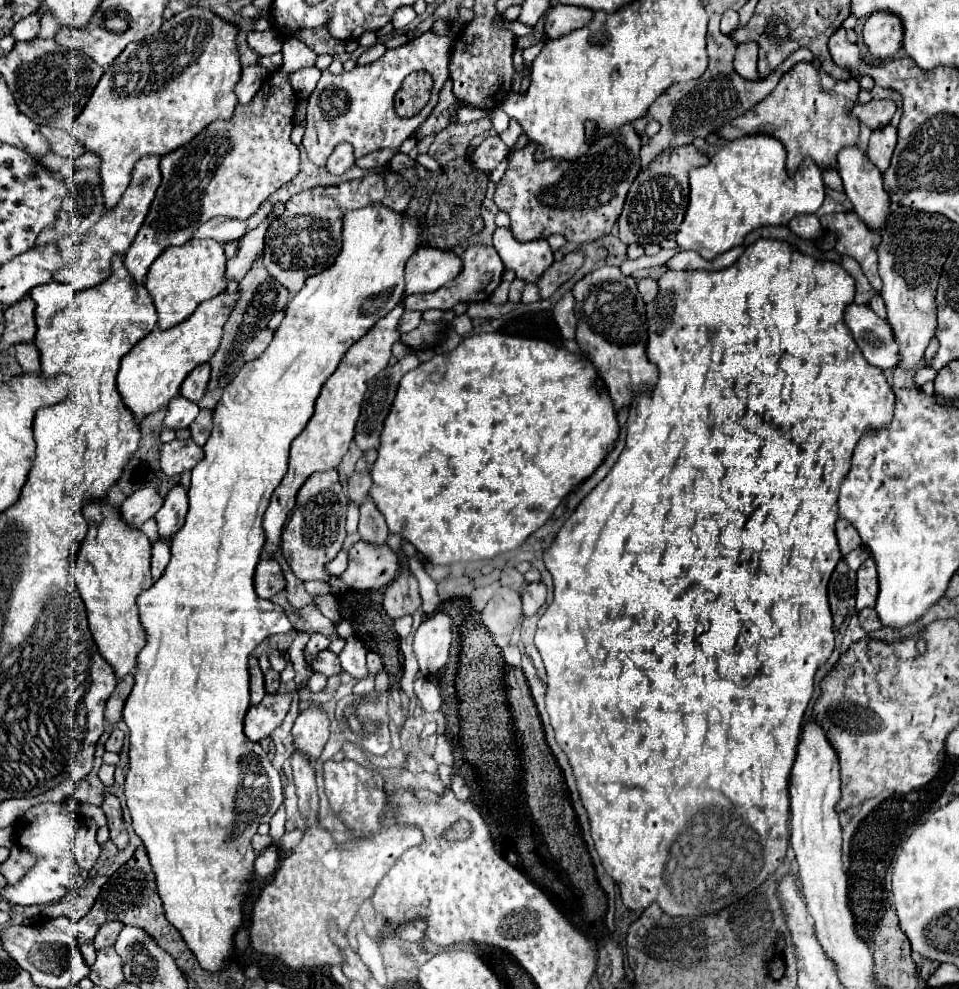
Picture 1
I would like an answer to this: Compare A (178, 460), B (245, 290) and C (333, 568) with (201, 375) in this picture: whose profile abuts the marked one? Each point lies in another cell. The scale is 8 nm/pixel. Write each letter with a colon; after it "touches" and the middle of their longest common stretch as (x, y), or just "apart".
A: apart
B: touches (207, 382)
C: apart

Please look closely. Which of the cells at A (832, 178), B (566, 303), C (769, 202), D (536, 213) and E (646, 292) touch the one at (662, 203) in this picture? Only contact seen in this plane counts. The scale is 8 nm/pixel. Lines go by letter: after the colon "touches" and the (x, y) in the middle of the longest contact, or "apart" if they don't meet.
A: apart
B: apart
C: touches (688, 194)
D: touches (624, 200)
E: apart

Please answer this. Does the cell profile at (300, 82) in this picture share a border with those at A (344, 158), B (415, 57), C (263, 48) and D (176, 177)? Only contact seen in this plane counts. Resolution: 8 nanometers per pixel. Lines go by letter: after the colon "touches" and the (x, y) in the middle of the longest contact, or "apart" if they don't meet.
A: apart
B: touches (316, 85)
C: apart
D: touches (292, 73)

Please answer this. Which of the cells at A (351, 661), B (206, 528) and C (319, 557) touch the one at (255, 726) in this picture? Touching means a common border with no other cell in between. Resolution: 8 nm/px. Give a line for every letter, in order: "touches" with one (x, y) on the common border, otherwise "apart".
A: apart
B: touches (243, 727)
C: apart

